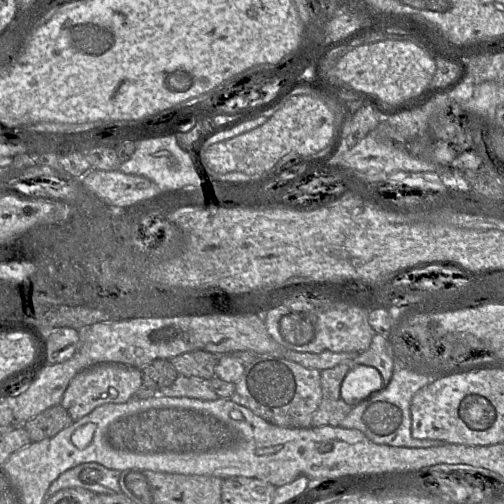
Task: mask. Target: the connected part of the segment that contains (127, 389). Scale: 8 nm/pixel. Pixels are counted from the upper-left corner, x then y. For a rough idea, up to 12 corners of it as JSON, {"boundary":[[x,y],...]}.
{"boundary":[[94,363],[72,378],[60,405],[78,421],[129,401],[141,368]]}

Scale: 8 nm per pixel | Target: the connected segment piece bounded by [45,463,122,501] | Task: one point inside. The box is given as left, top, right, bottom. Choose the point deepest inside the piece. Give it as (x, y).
(95, 477)

